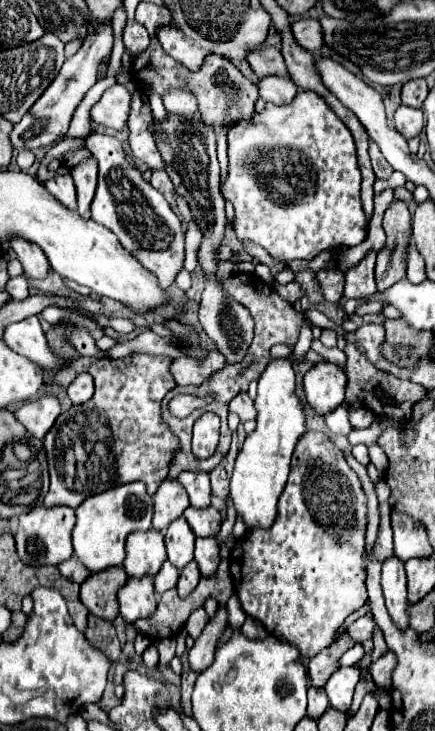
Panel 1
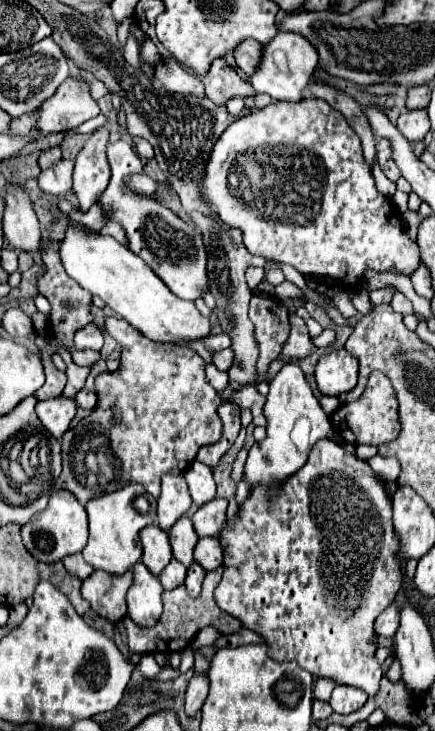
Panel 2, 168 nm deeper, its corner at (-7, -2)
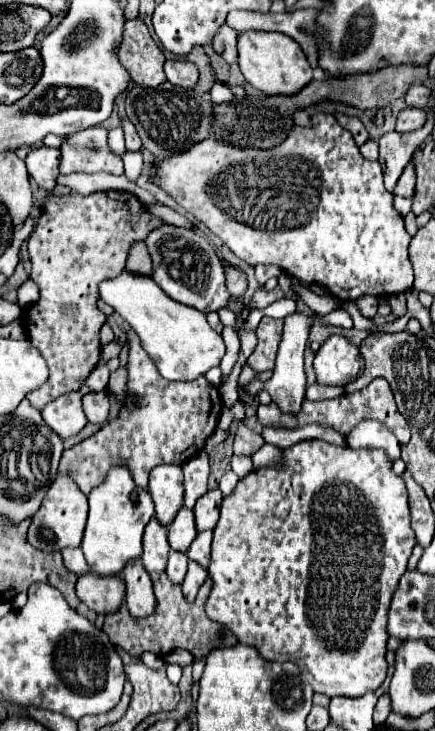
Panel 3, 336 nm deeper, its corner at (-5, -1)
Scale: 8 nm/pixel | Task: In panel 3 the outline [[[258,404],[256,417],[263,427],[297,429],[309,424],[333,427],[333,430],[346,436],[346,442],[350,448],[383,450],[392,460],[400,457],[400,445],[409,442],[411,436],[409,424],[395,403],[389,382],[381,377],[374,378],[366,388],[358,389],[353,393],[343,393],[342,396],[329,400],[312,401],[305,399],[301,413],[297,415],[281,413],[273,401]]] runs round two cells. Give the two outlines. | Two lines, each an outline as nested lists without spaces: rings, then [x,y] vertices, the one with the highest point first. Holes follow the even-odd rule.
[[[374,378],[366,388],[358,389],[353,393],[343,393],[342,396],[335,397],[329,400],[312,401],[304,400],[301,413],[297,415],[288,415],[281,413],[281,410],[270,401],[269,403],[258,403],[256,417],[263,427],[278,427],[278,429],[297,429],[309,424],[333,427],[333,430],[340,432],[343,436],[350,434],[360,422],[376,421],[385,425],[389,431],[397,437],[400,445],[406,444],[410,440],[410,428],[398,409],[393,391],[390,388],[389,382],[385,378]]]
[[[363,421],[346,436],[347,445],[353,449],[383,450],[389,459],[400,457],[400,443],[385,425],[376,421]]]

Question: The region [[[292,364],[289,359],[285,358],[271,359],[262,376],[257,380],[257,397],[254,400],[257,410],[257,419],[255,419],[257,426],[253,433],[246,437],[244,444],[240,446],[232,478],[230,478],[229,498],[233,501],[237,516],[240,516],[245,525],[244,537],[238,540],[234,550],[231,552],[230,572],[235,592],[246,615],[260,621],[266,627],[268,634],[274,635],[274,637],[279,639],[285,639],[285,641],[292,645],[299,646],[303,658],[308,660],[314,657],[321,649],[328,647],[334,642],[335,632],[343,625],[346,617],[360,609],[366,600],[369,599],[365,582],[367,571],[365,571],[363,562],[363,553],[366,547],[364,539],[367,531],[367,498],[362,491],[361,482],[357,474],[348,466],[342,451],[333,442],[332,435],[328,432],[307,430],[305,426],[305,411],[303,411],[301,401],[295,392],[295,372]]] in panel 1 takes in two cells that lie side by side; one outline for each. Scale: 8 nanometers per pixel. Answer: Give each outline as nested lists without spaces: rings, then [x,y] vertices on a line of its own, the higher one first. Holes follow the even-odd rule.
[[[285,358],[271,359],[257,380],[257,397],[254,400],[257,426],[239,448],[229,486],[229,498],[237,516],[244,522],[245,534],[252,530],[265,530],[276,521],[278,501],[289,477],[293,451],[307,431],[305,411],[295,392],[292,364]]]
[[[307,430],[296,443],[287,483],[279,497],[276,521],[265,530],[252,530],[231,552],[232,580],[242,610],[260,621],[268,634],[299,646],[303,658],[314,657],[334,642],[335,632],[351,613],[369,599],[363,562],[367,531],[367,498],[359,478],[328,432]]]

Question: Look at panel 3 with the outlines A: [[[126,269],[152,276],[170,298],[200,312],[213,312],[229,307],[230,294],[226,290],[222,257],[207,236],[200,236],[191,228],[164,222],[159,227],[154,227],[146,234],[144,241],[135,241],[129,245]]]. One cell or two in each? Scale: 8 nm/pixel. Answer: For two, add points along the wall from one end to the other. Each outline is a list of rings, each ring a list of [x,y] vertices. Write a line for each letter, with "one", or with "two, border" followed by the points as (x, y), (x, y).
A: two, border (144, 241), (143, 243), (151, 262), (152, 275)

